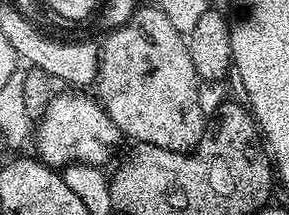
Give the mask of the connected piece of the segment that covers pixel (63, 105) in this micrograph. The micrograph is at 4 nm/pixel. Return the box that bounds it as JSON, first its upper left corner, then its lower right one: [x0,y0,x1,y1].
[37,89,121,169]

